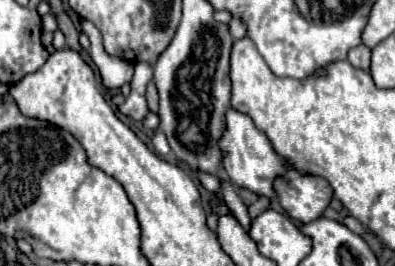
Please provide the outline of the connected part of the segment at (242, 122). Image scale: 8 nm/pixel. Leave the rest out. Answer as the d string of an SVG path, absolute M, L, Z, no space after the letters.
M234 108L226 110L226 128L220 136L220 148L224 152L224 170L228 174L228 178L232 180L232 184L240 186L240 188L248 188L260 196L270 196L276 198L274 190L272 190L272 182L278 174L284 174L284 166L282 166L282 158L276 154L276 150L272 148L270 140L264 136L264 132L260 132L254 124L252 118L248 114L242 114Z

